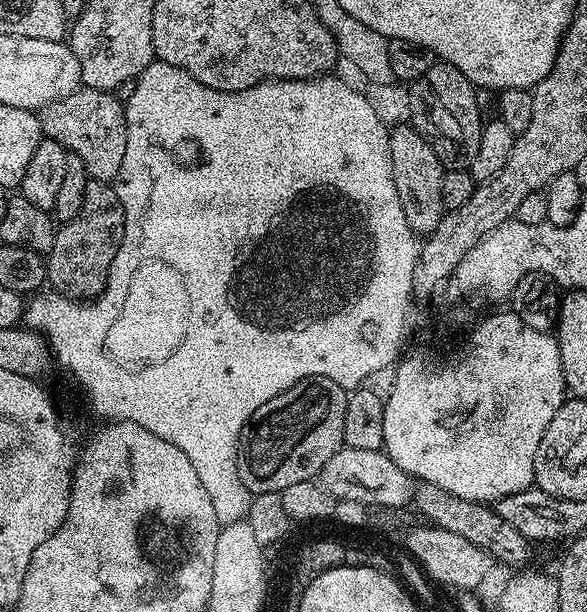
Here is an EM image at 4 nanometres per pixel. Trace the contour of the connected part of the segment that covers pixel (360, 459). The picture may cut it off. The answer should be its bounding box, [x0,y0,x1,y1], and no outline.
[318,446,410,508]

